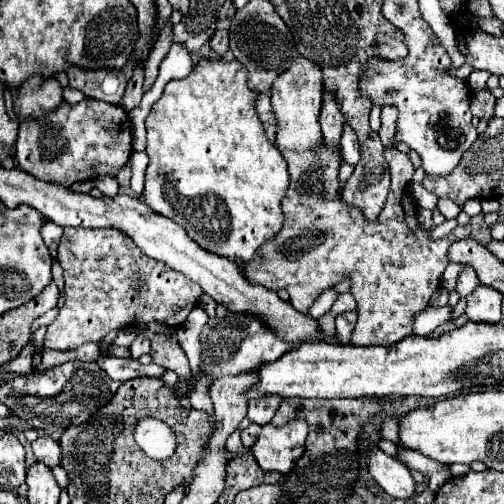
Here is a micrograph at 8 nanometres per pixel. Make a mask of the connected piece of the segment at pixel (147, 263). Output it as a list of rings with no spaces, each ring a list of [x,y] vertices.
[[[65,230],[57,248],[57,258],[63,266],[67,300],[65,306],[59,310],[57,318],[47,326],[45,348],[51,350],[75,350],[85,342],[99,342],[111,330],[121,330],[129,324],[159,322],[171,330],[177,330],[185,324],[191,308],[203,294],[197,282],[165,266],[165,262],[149,258],[143,250],[137,250],[137,246],[133,246],[133,242],[125,238],[125,234],[117,230]]]

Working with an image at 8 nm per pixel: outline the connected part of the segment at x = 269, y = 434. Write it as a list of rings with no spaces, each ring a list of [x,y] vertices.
[[[289,422],[275,428],[265,424],[257,442],[251,446],[251,452],[263,472],[287,474],[305,450],[307,426],[305,422]]]

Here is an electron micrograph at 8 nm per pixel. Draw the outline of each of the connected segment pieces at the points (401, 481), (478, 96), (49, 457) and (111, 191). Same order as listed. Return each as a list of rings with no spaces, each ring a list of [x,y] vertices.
[[[373,448],[367,458],[369,474],[377,480],[377,484],[399,500],[409,500],[415,494],[415,480],[405,464],[391,458],[389,454]]]
[[[477,90],[477,92],[473,92],[471,112],[477,118],[491,120],[495,116],[495,96],[489,90]]]
[[[39,436],[31,446],[33,446],[33,454],[39,462],[45,462],[51,468],[61,464],[61,444],[57,440],[53,440],[51,436]]]
[[[103,174],[103,176],[95,178],[93,184],[95,184],[95,188],[99,188],[99,190],[103,192],[103,196],[113,196],[113,198],[117,196],[117,188],[119,188],[119,184],[117,184],[117,180],[115,180],[113,176]]]

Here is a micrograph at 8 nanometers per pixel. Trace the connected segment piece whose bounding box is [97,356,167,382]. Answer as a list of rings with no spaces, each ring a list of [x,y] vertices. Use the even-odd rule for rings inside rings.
[[[99,356],[97,364],[101,364],[107,374],[113,380],[125,382],[131,378],[141,378],[141,376],[163,376],[167,370],[155,362],[143,366],[141,362],[133,360],[133,358],[115,358],[115,356]]]

